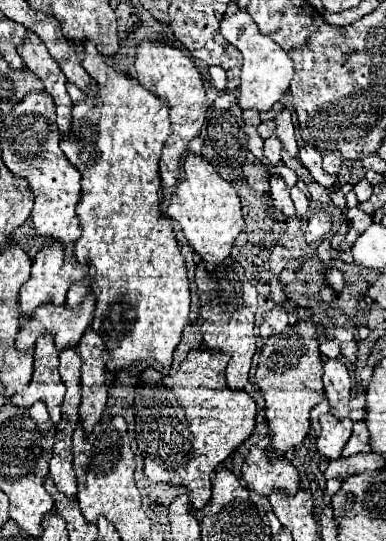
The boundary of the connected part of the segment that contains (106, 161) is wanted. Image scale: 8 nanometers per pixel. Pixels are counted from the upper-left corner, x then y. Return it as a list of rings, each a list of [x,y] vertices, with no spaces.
[[[85,41],[83,67],[89,69],[93,85],[81,91],[67,83],[67,91],[73,101],[73,135],[71,139],[61,139],[61,149],[83,177],[81,201],[77,205],[77,217],[81,221],[83,235],[75,243],[75,257],[77,261],[87,263],[89,275],[69,289],[65,305],[79,307],[87,291],[93,291],[97,299],[93,331],[105,339],[107,351],[111,355],[111,371],[121,371],[147,359],[161,361],[163,367],[169,367],[173,351],[181,341],[183,327],[189,319],[189,281],[171,221],[159,209],[159,159],[165,139],[171,131],[167,101],[143,89],[137,79],[121,75],[109,67],[105,57],[97,53],[95,43],[91,41]]]

